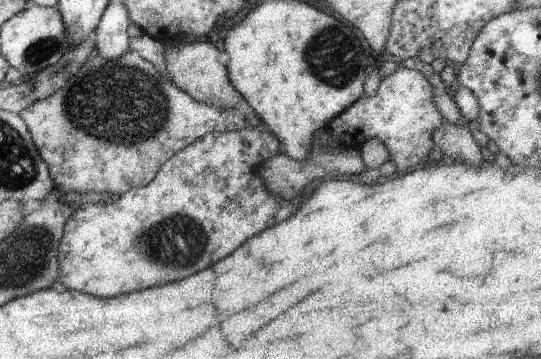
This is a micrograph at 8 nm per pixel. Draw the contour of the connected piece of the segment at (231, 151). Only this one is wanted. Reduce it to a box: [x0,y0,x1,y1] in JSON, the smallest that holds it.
[57,122,295,297]

